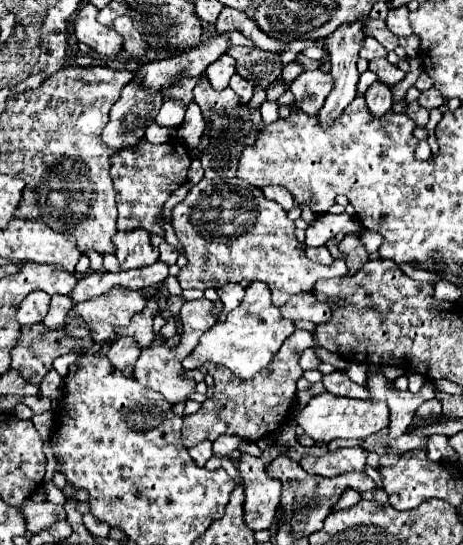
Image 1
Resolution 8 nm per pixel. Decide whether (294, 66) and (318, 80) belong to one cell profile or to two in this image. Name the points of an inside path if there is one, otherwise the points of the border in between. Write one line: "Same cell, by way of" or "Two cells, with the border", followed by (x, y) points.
Two cells, with the border (289, 87), (291, 86), (291, 83), (295, 82), (295, 79), (299, 78), (299, 75), (302, 75), (306, 71)

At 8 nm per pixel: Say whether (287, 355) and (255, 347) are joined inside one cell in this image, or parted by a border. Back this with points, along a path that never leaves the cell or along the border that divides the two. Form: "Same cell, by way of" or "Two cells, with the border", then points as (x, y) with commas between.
Two cells, with the border (255, 376), (259, 374), (259, 371), (268, 367), (268, 364), (274, 359), (276, 352), (281, 348), (283, 341), (289, 335), (292, 335), (296, 329)

